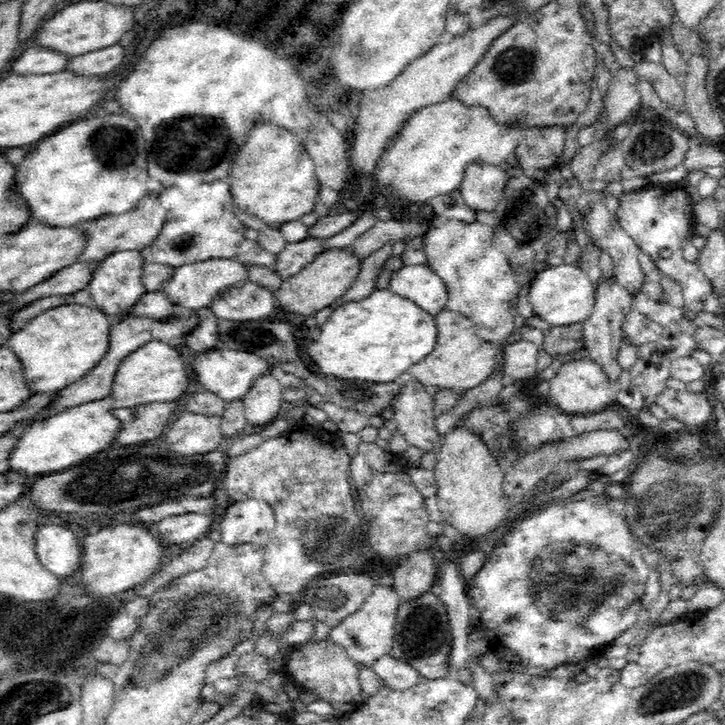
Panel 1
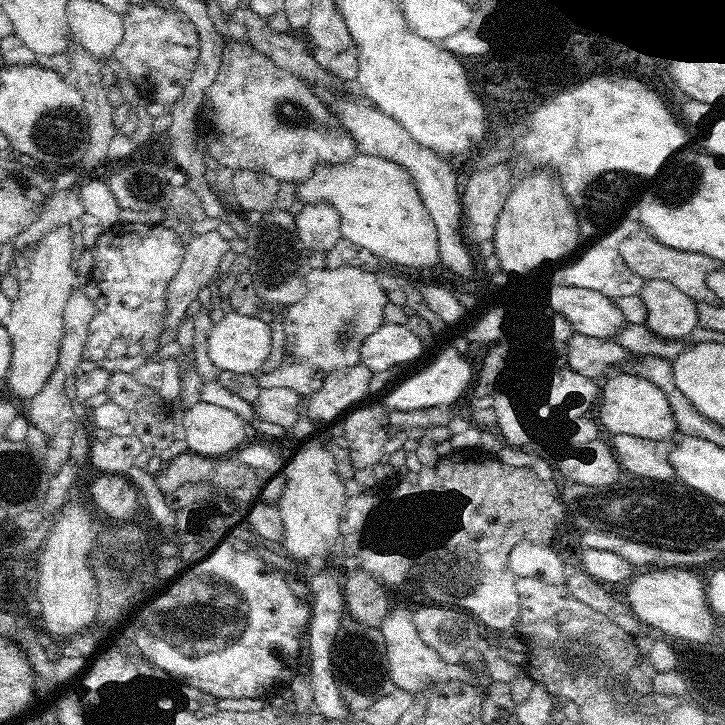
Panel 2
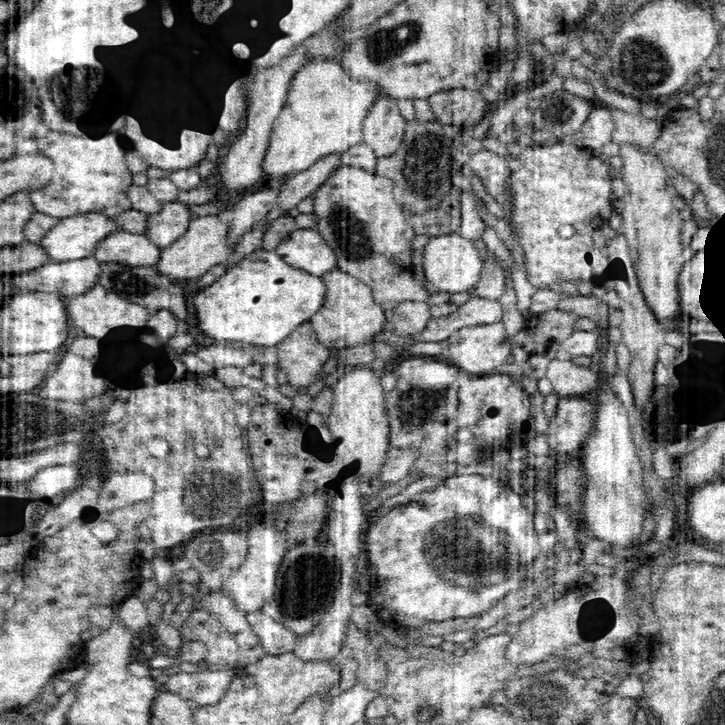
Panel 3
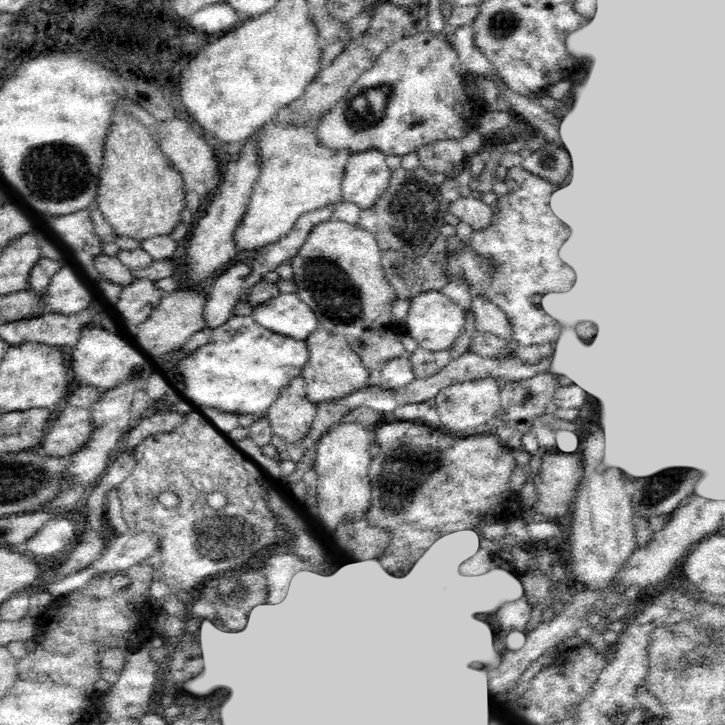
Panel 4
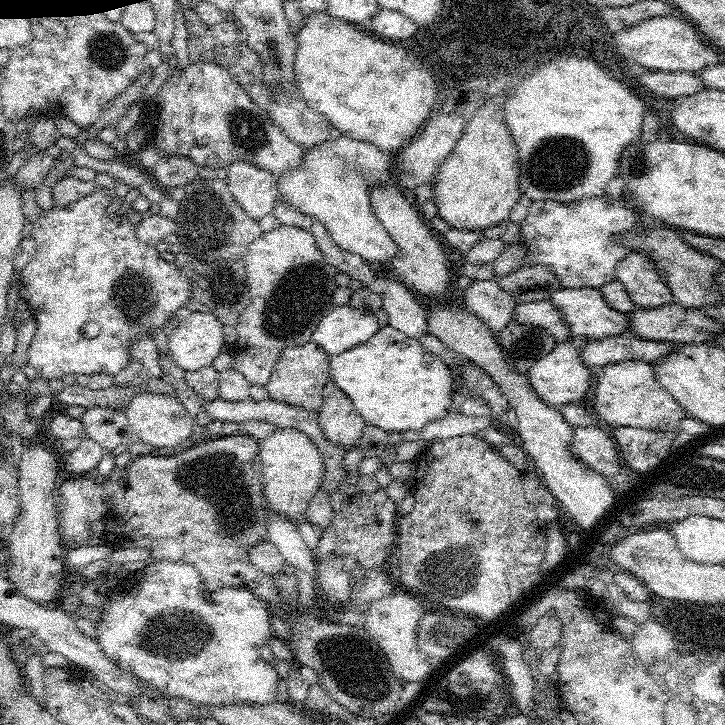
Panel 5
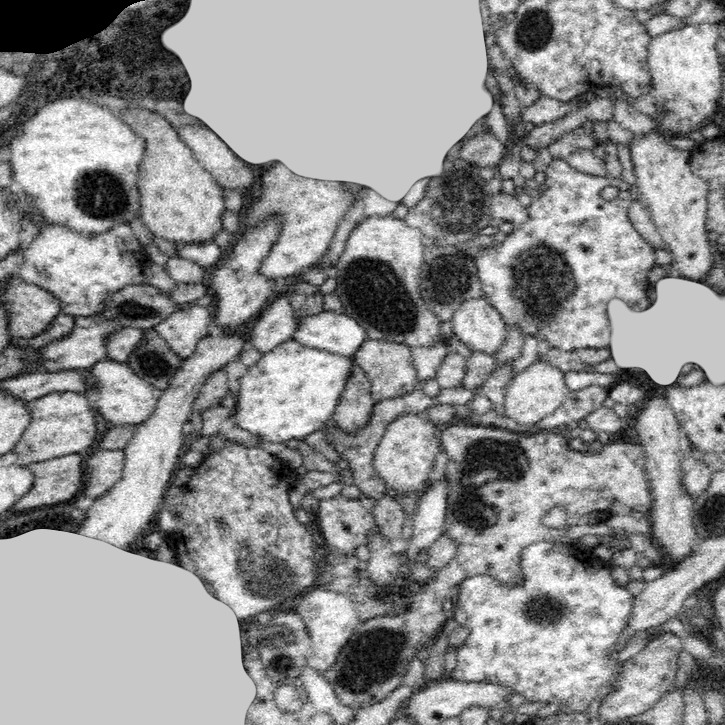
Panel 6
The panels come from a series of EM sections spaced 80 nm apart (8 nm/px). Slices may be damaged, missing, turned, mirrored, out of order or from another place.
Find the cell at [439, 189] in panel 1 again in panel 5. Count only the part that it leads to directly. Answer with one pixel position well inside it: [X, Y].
[333, 183]

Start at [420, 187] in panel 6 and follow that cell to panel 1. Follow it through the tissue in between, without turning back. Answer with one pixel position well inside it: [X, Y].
[483, 185]

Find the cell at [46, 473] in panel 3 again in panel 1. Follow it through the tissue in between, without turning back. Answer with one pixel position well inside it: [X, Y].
[186, 529]

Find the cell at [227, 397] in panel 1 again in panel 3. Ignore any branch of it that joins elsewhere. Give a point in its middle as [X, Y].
[100, 314]

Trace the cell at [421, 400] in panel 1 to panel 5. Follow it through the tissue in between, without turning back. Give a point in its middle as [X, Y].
[339, 420]

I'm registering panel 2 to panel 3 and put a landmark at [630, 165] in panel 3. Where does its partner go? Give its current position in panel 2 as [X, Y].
[70, 231]

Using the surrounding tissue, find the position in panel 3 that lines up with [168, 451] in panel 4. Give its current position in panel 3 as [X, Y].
[159, 398]

